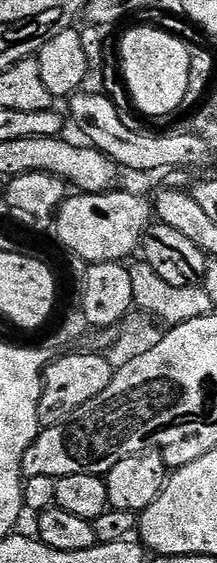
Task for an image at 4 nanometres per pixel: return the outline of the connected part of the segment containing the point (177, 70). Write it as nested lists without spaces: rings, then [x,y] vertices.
[[[160,28],[130,29],[120,40],[120,68],[124,71],[124,84],[142,115],[168,116],[186,104],[190,90],[190,47],[178,37]]]

